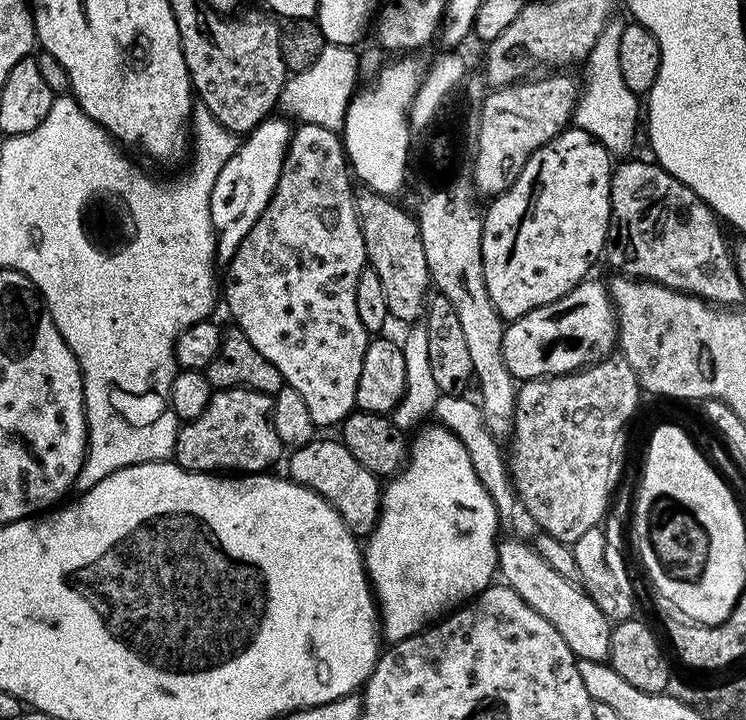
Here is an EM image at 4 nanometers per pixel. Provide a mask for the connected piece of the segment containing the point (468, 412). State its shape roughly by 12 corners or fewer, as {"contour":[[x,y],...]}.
{"contour":[[439,396],[433,415],[466,446],[511,535],[518,497],[496,438],[469,397]]}

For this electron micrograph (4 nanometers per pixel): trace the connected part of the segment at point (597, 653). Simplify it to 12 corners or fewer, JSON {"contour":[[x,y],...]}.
{"contour":[[504,538],[498,572],[577,658],[607,661],[612,624],[531,543]]}

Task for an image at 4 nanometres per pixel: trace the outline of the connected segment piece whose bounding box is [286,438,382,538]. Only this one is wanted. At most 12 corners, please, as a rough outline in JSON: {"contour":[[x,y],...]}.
{"contour":[[343,440],[291,449],[287,479],[334,506],[353,536],[380,517],[381,481]]}

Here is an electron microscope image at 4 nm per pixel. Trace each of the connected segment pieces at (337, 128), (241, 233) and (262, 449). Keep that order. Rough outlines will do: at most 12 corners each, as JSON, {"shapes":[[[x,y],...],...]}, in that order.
{"shapes":[[[325,43],[289,75],[279,107],[339,133],[357,91],[356,51]],[[264,120],[239,141],[214,190],[226,266],[272,200],[294,128]],[[213,391],[176,429],[187,472],[264,474],[286,445],[273,397]]]}

